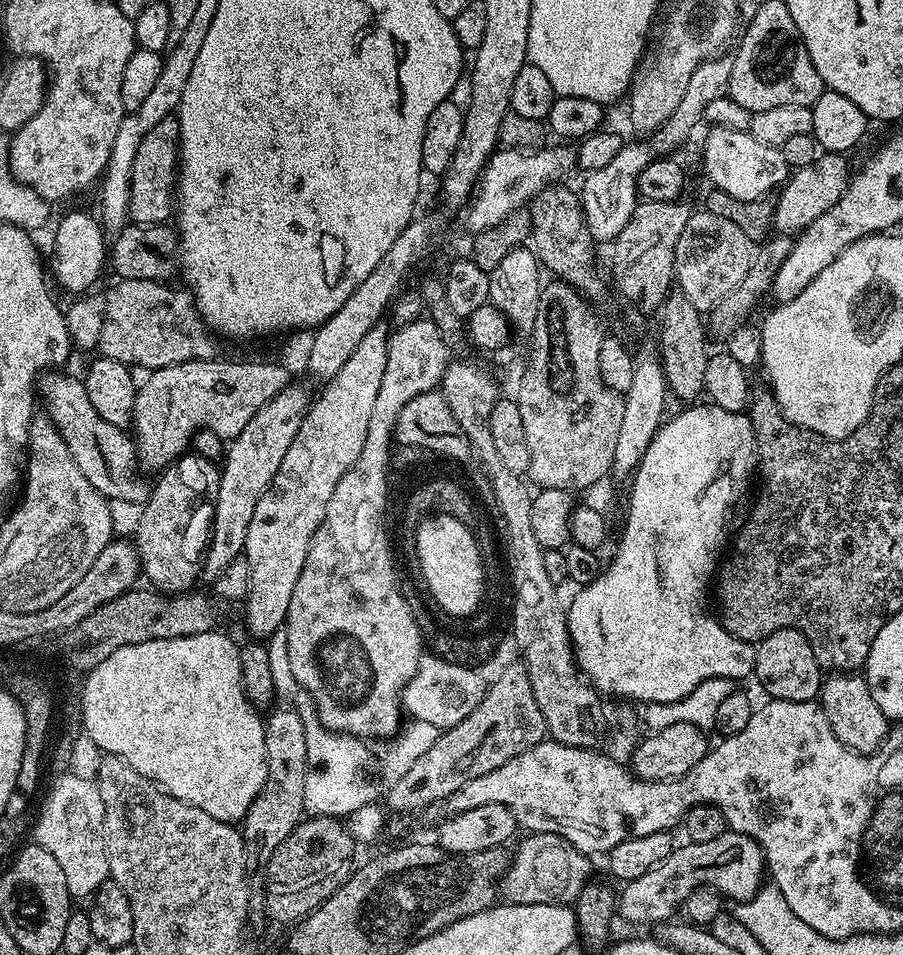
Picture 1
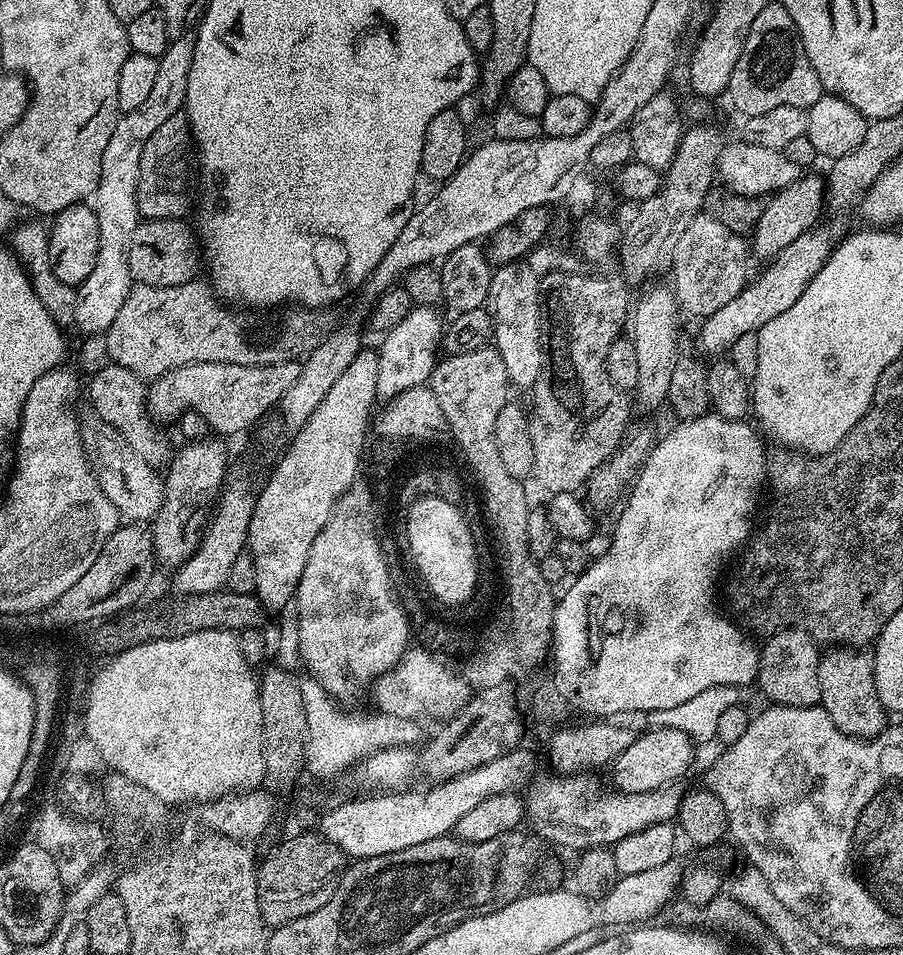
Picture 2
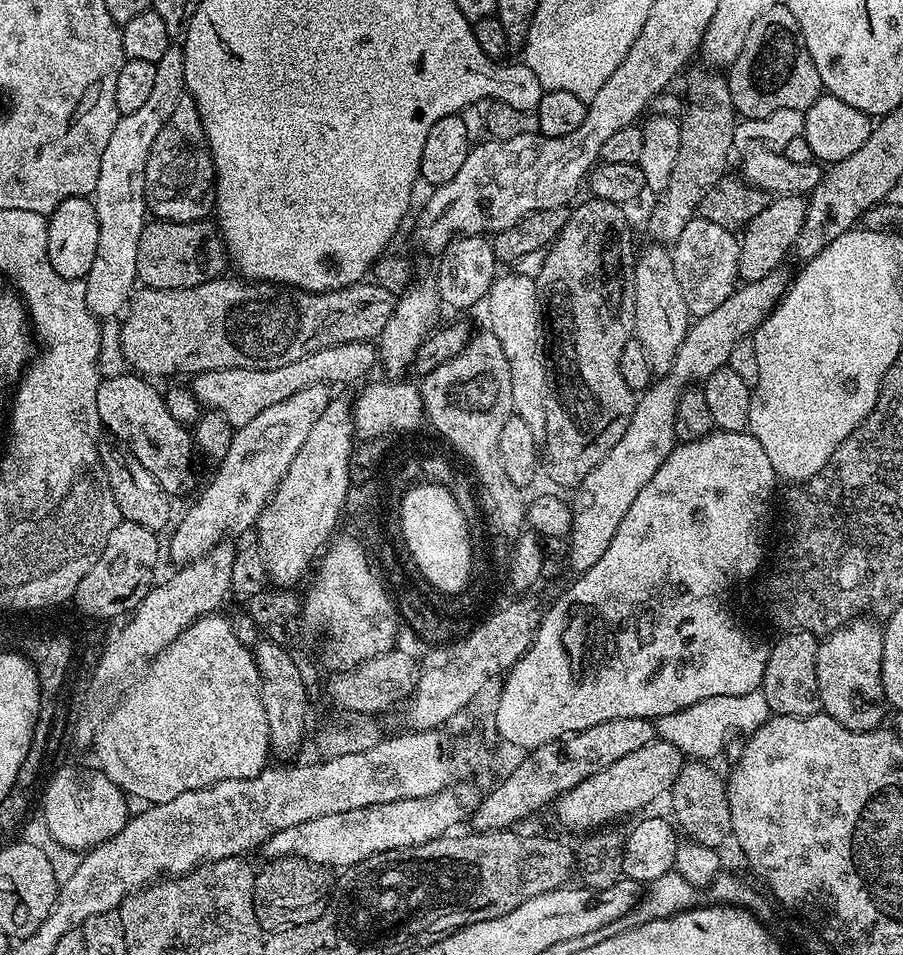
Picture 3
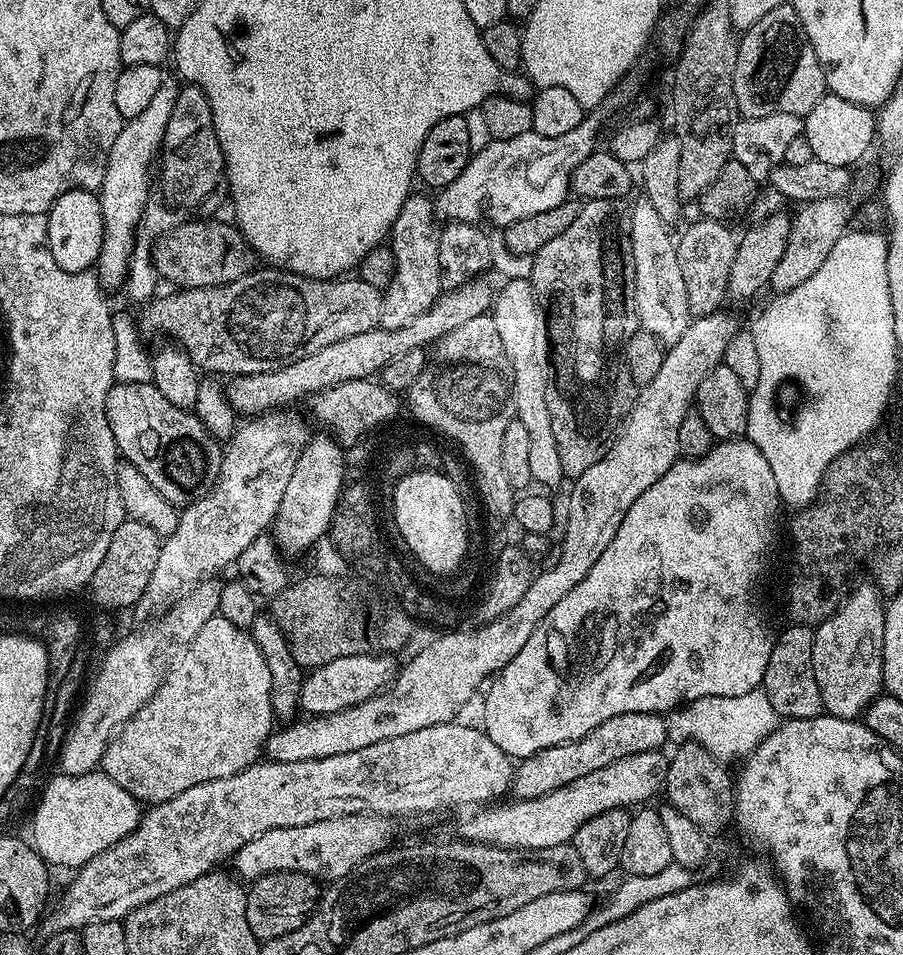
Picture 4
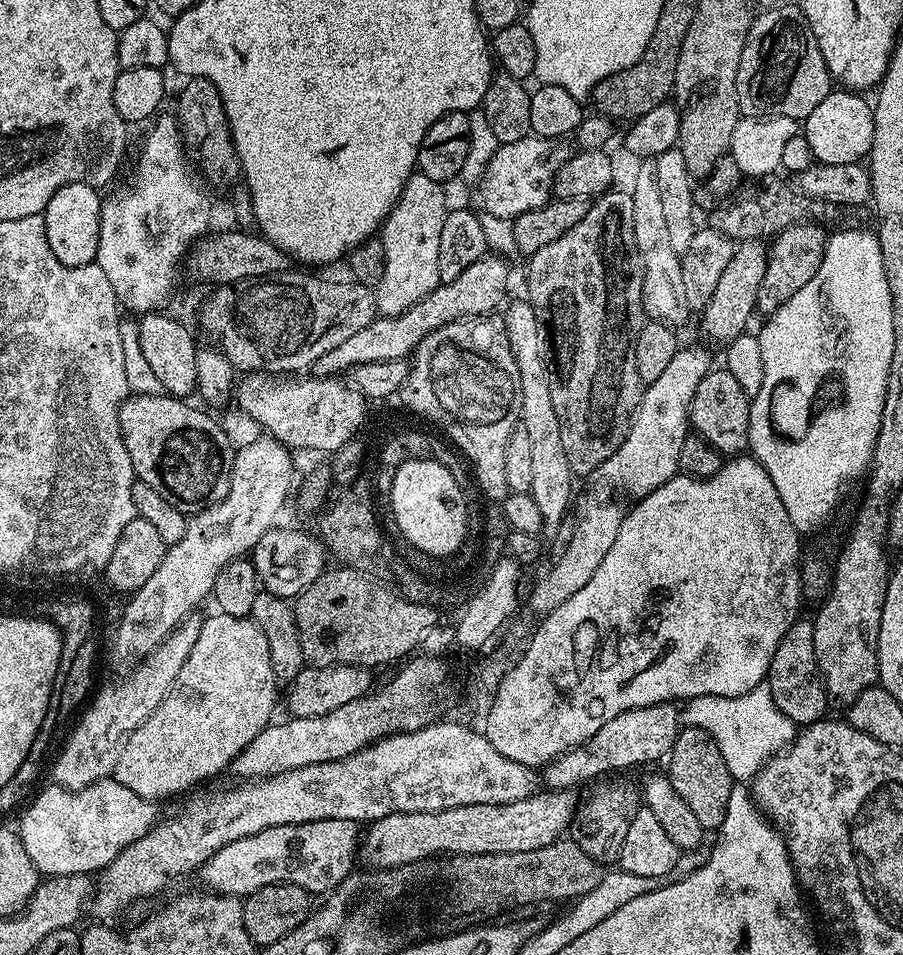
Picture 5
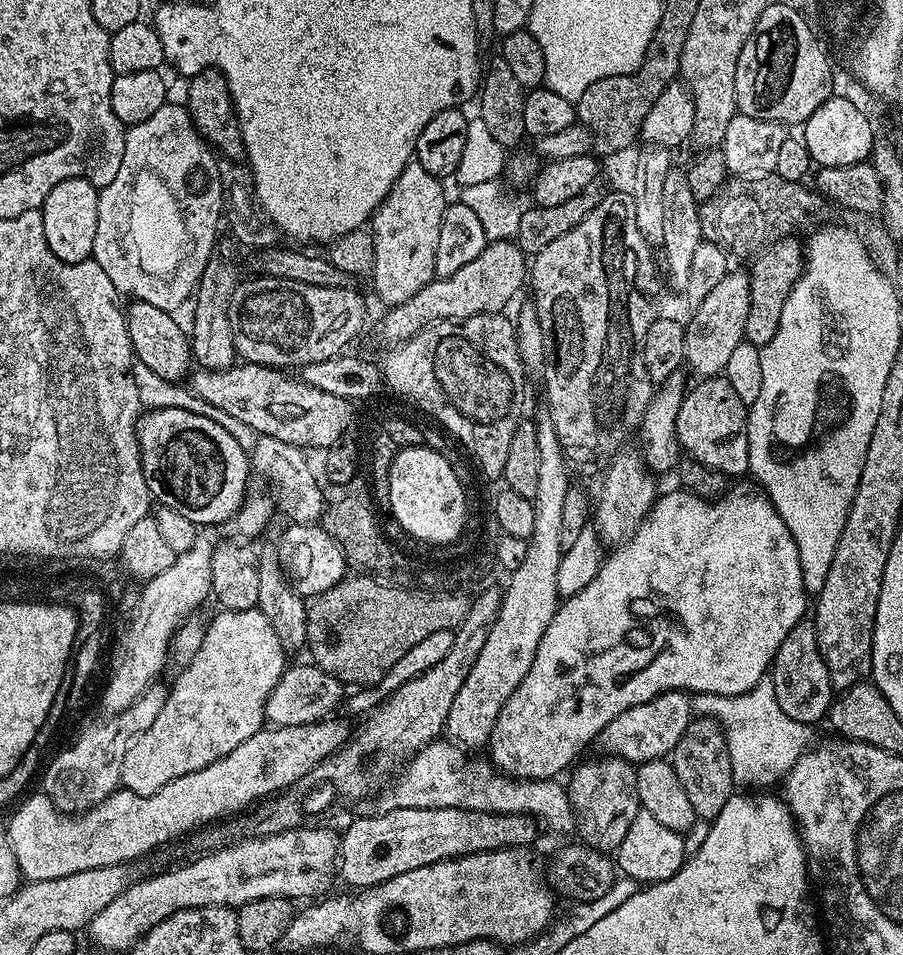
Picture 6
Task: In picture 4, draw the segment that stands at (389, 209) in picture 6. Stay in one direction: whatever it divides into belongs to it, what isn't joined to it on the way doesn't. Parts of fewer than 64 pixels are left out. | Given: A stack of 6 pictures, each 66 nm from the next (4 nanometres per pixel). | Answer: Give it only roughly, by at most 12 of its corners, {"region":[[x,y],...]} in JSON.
{"region":[[413,194],[390,233],[381,328],[442,295],[433,197]]}

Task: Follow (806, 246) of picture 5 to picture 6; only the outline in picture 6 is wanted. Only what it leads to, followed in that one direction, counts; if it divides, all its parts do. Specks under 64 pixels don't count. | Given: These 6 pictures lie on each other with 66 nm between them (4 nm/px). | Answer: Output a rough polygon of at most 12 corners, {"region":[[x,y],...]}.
{"region":[[795,235],[755,254],[744,339],[778,334],[782,306],[804,272]]}

